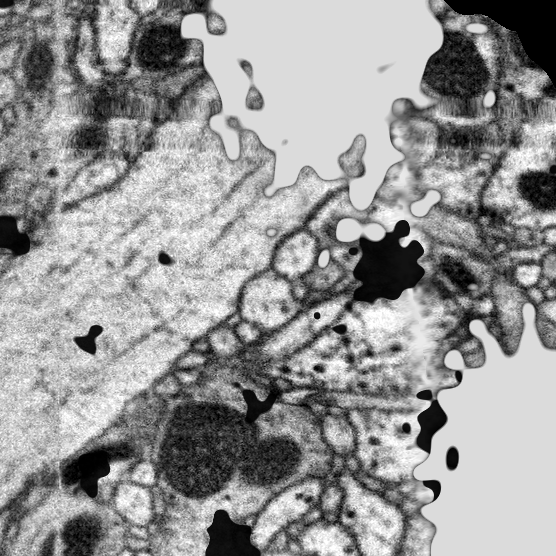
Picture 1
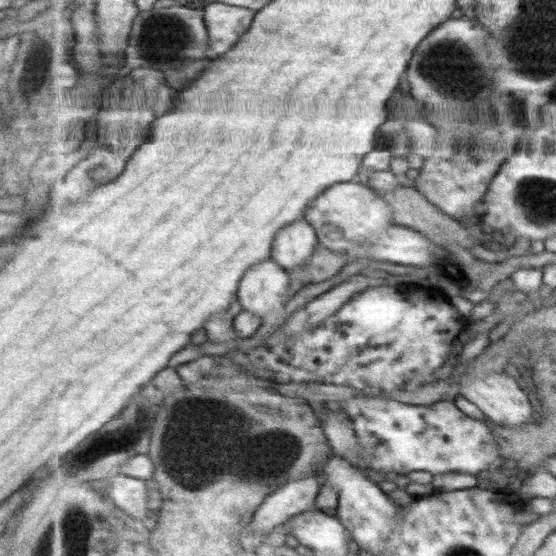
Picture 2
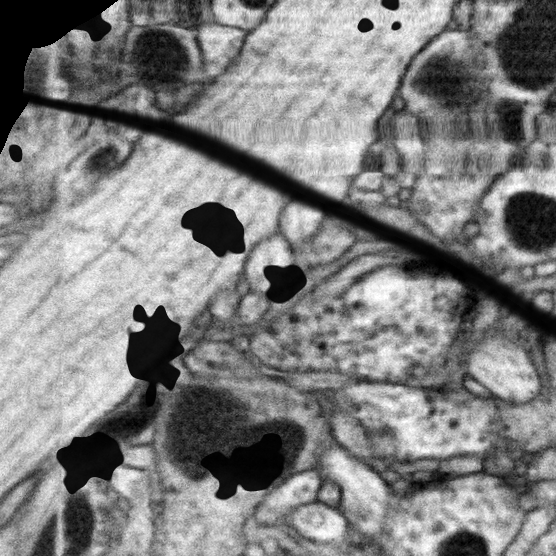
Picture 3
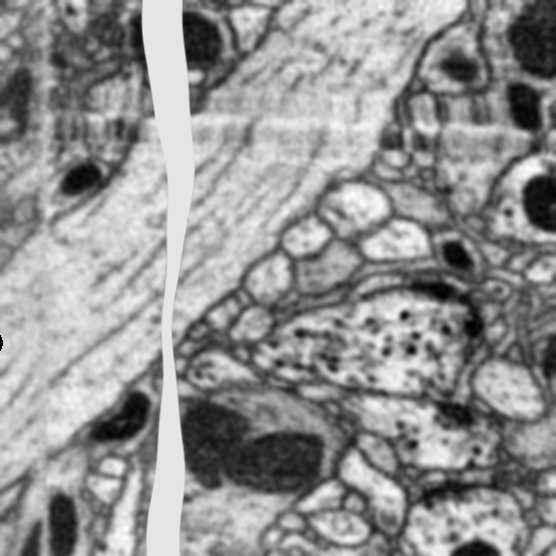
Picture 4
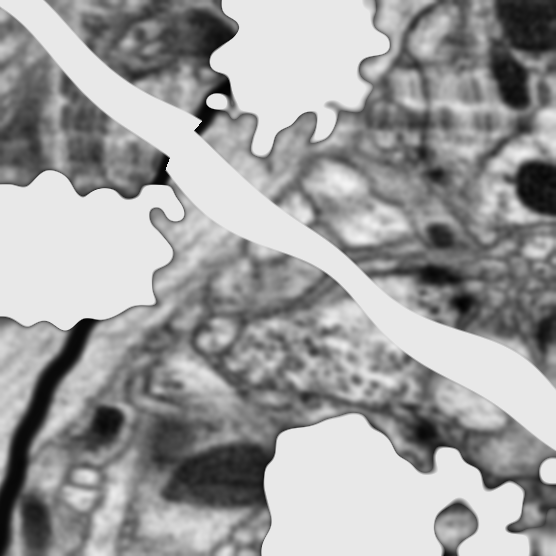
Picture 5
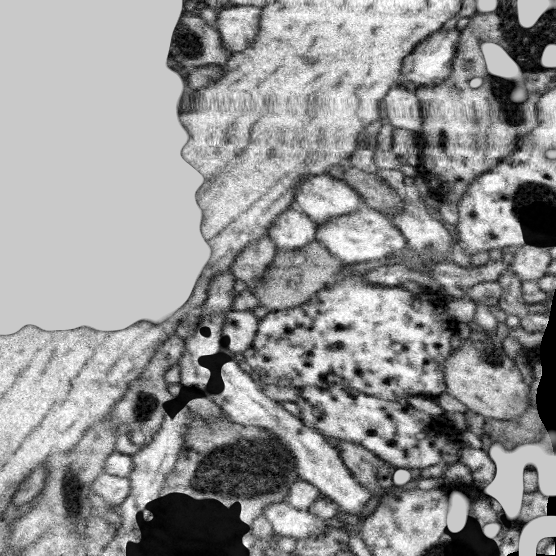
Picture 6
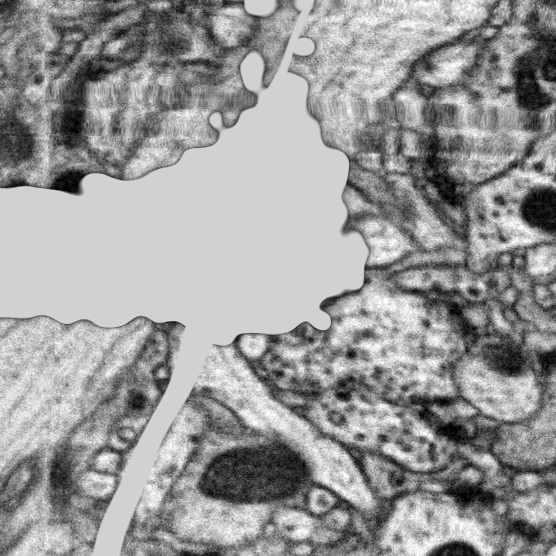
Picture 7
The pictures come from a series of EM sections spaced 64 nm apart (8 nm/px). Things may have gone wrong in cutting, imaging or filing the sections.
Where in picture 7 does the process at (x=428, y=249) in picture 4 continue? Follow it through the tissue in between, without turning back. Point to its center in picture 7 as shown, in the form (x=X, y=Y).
(x=372, y=240)

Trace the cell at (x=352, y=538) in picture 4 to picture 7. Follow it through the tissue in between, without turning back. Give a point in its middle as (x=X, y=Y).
(x=296, y=525)

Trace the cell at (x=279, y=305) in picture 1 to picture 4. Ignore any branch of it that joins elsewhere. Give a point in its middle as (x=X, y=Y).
(x=271, y=278)

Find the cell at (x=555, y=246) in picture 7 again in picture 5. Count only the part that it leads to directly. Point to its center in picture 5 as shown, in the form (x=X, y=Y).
(x=537, y=247)

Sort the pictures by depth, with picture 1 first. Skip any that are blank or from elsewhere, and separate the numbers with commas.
1, 2, 3, 4, 5, 6, 7

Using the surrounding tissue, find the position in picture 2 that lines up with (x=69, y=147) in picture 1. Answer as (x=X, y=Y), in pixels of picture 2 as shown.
(x=68, y=140)

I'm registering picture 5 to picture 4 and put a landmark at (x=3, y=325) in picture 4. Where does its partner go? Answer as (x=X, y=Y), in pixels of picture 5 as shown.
(x=13, y=372)

